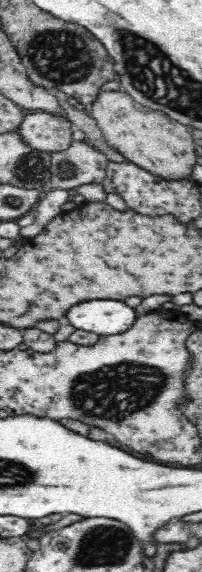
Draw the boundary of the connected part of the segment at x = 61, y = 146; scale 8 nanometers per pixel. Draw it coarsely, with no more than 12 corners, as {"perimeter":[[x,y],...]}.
{"perimeter":[[39,112],[17,128],[25,148],[55,154],[73,144],[73,124]]}

